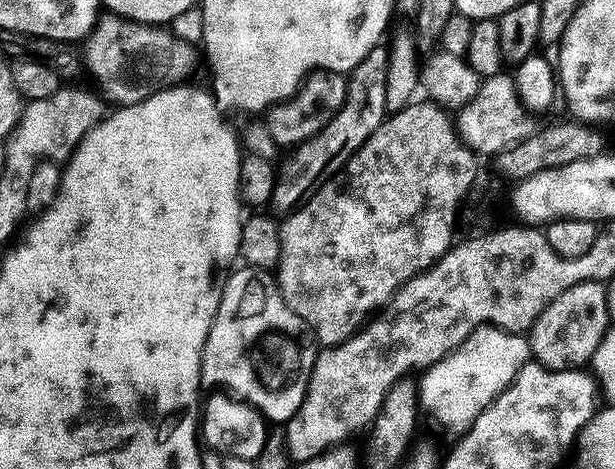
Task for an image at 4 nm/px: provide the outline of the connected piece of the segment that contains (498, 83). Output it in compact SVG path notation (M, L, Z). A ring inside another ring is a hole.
M510 75L488 76L480 83L478 94L464 108L458 109L457 131L472 152L480 157L495 158L536 131L537 123L531 116L534 115L519 100L514 79Z

